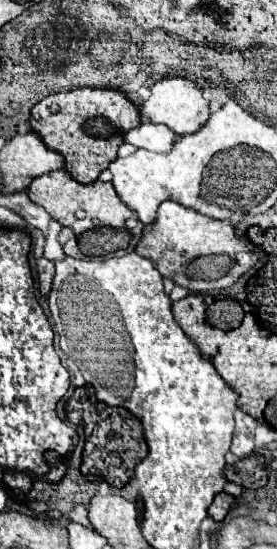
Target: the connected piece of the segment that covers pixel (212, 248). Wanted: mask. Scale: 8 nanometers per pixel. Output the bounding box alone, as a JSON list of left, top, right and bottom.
[135,202,241,292]

